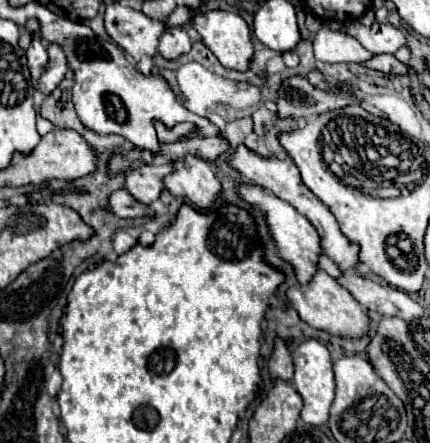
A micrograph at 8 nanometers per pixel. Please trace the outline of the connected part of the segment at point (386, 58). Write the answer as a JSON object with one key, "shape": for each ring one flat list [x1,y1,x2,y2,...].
{"shape":[[377,54,373,60,365,62,365,66,371,66,373,70,379,70,383,74,407,76,407,66,403,66,393,54]]}

